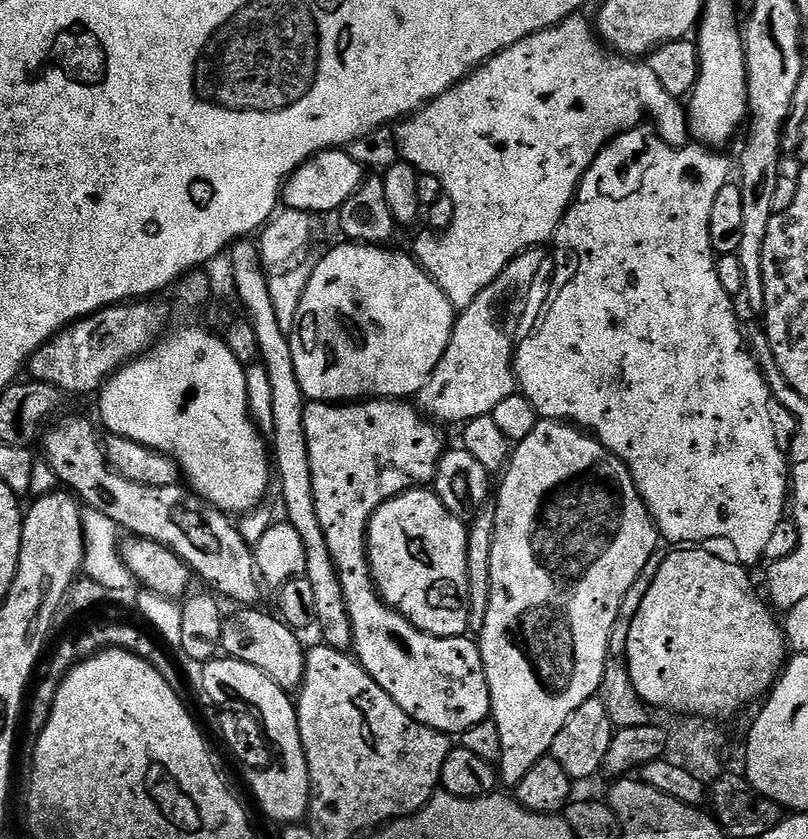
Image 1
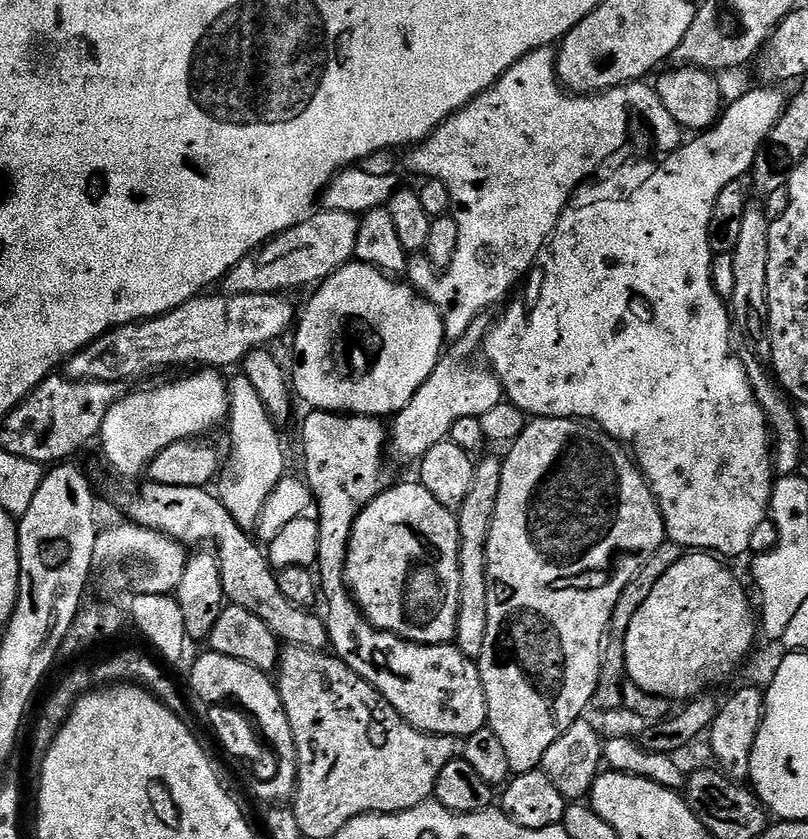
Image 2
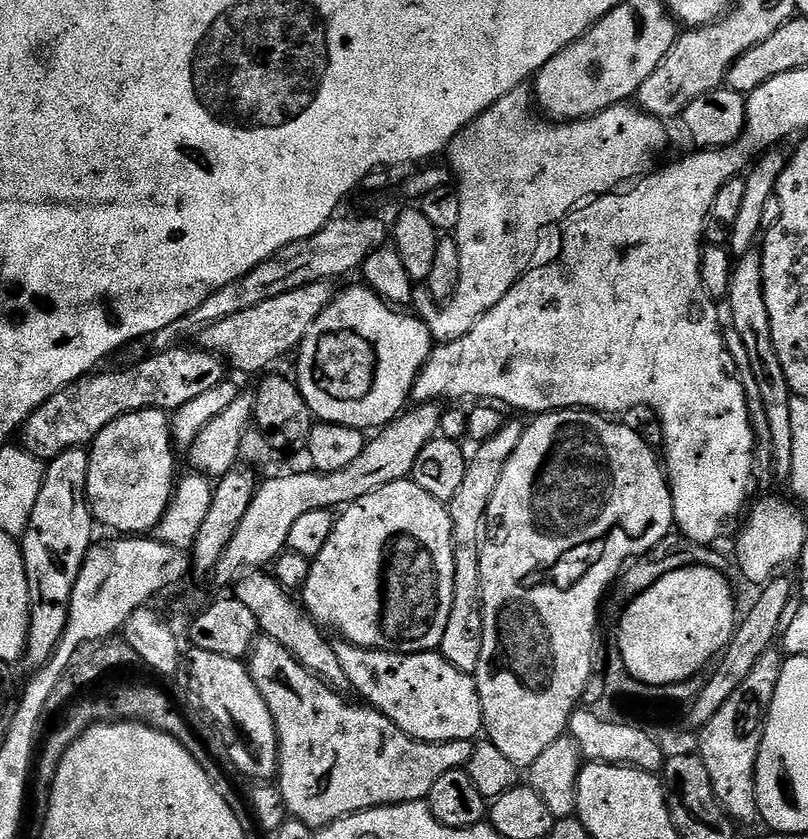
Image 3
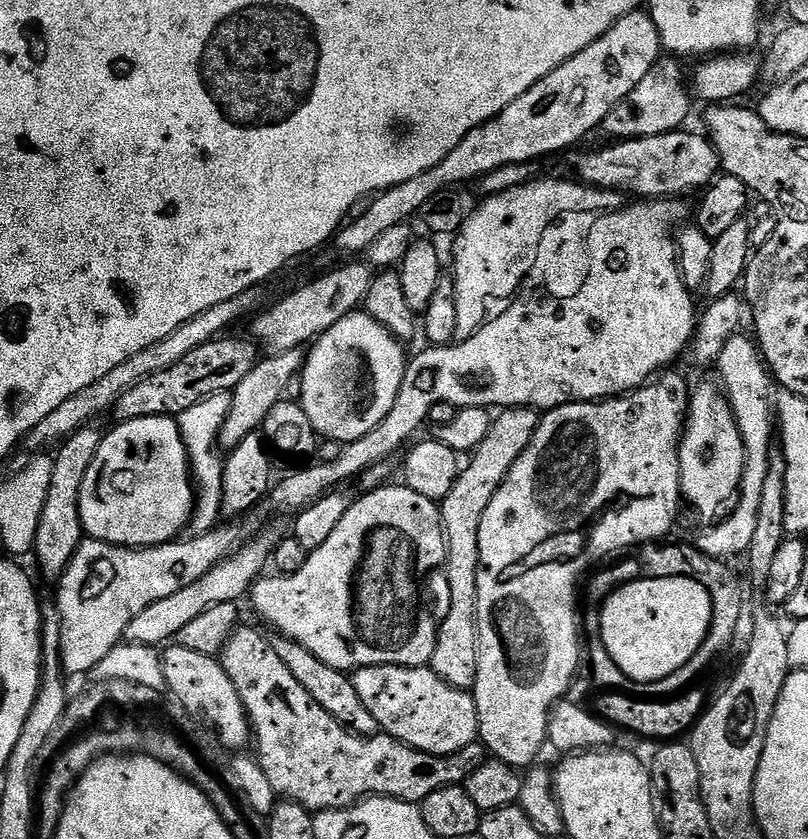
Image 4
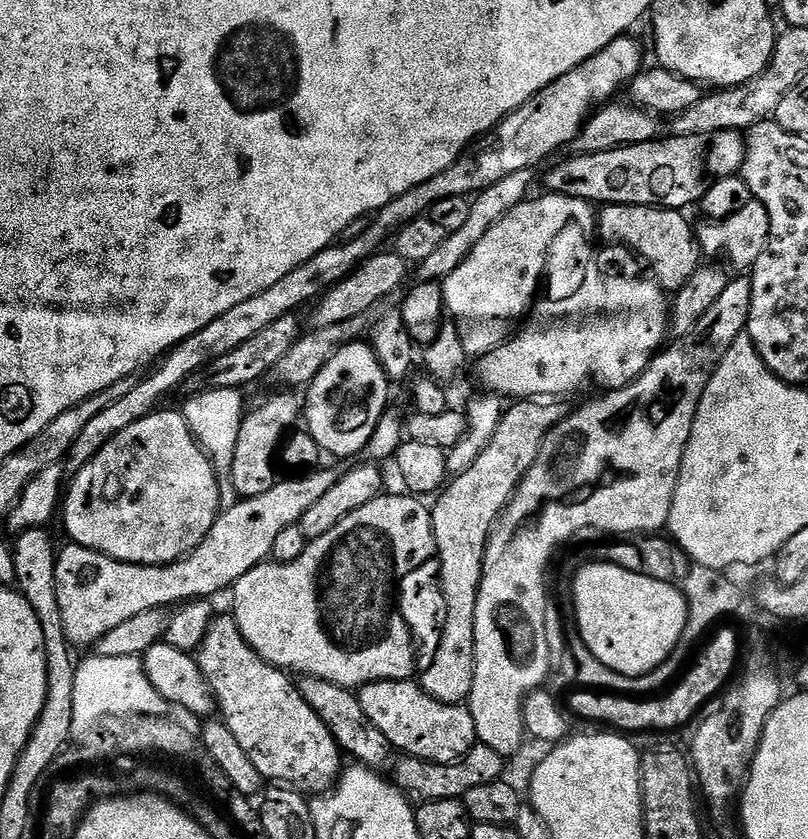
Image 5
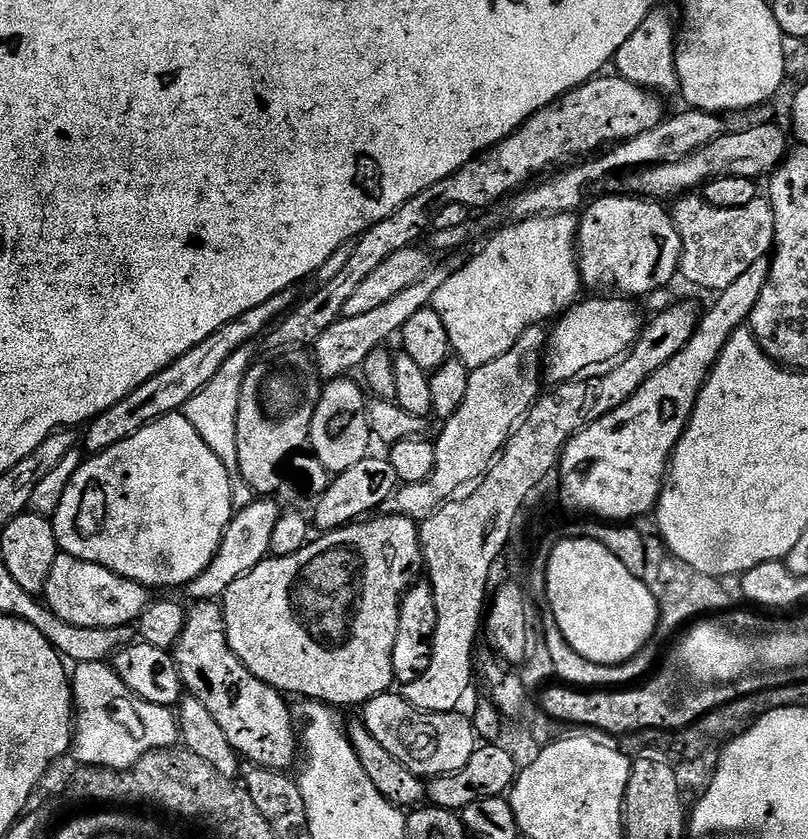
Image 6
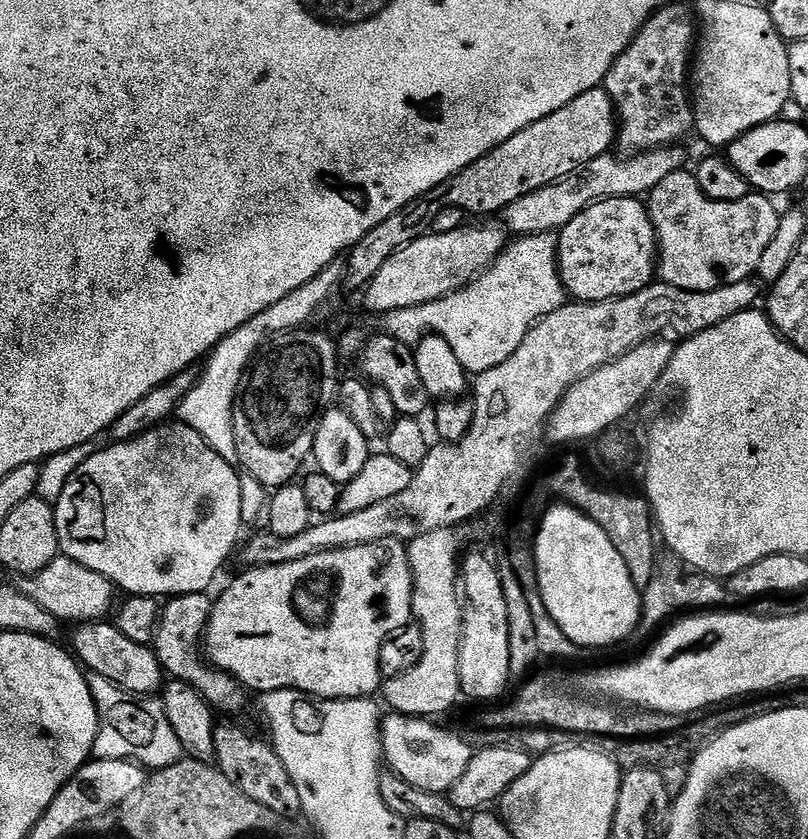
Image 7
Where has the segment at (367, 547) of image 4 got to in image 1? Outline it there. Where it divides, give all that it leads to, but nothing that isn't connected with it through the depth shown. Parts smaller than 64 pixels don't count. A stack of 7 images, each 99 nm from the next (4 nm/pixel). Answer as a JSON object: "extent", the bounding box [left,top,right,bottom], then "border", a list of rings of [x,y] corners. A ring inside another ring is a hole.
{"extent":[368,487,469,636],"border":[[[427,487],[411,488],[408,492],[403,492],[401,496],[396,496],[388,500],[372,516],[368,523],[368,565],[372,567],[372,581],[376,583],[376,590],[380,593],[380,599],[397,612],[401,612],[414,627],[422,630],[431,636],[463,636],[469,631],[468,626],[468,574],[466,572],[466,546],[468,545],[468,528],[465,521],[459,520],[442,502],[436,497],[435,491]]]}

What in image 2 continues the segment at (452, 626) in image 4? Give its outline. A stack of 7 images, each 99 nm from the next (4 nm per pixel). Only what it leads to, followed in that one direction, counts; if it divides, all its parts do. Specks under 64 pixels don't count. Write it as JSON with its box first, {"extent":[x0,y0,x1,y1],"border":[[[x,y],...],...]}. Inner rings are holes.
{"extent":[455,455,503,661],"border":[[[485,455],[474,470],[474,482],[466,502],[456,512],[458,534],[460,535],[460,593],[458,594],[458,622],[456,623],[455,646],[466,654],[466,658],[479,661],[482,646],[486,646],[486,622],[488,607],[488,535],[494,518],[494,506],[498,502],[498,490],[502,490],[503,459],[498,455]]]}

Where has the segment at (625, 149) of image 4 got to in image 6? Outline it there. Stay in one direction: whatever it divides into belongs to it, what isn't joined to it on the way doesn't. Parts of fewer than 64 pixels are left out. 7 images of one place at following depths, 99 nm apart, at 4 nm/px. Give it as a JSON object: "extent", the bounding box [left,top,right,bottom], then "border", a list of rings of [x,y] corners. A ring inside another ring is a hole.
{"extent":[627,122,790,202],"border":[[[772,122],[755,124],[754,127],[741,132],[729,131],[714,142],[694,150],[681,160],[654,164],[633,171],[629,175],[632,177],[628,180],[627,191],[640,198],[651,198],[657,202],[664,202],[667,201],[667,196],[676,198],[681,194],[691,193],[699,189],[705,182],[717,180],[723,176],[741,176],[756,180],[775,172],[776,167],[783,162],[789,151],[790,143],[788,144],[782,129],[775,128]]]}

